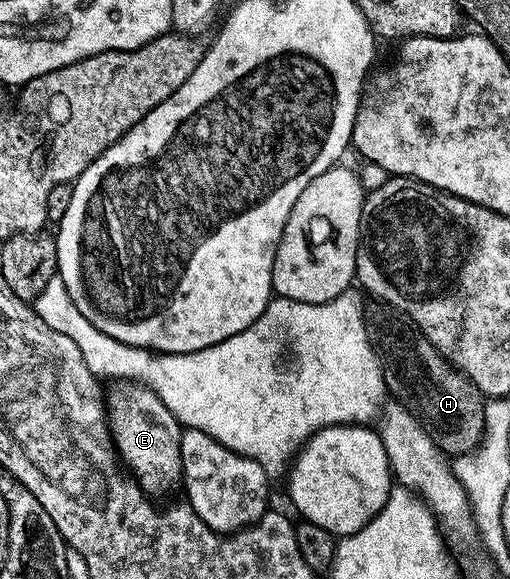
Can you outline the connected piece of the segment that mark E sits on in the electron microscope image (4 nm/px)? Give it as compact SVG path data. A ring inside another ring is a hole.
M127 379L117 380L113 385L116 386L112 390L109 388L106 393L106 417L114 434L114 445L121 462L130 470L140 488L149 495L164 493L171 485L179 486L182 481L180 422L168 410L166 403L162 403L158 394L147 385Z

